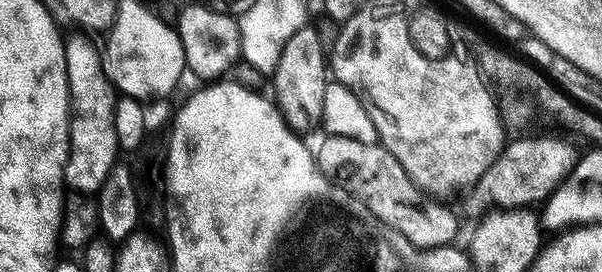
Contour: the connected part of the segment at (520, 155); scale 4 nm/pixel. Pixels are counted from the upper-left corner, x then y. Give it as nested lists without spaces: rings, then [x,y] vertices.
[[[556,136],[511,139],[492,167],[465,193],[467,210],[478,218],[493,208],[501,210],[541,205],[573,171],[580,155],[579,149],[573,147],[577,148],[569,139]]]

